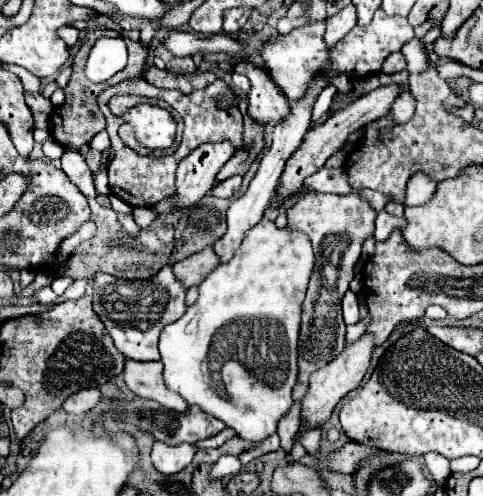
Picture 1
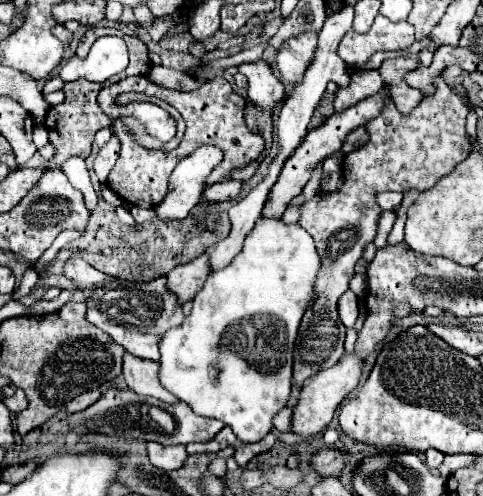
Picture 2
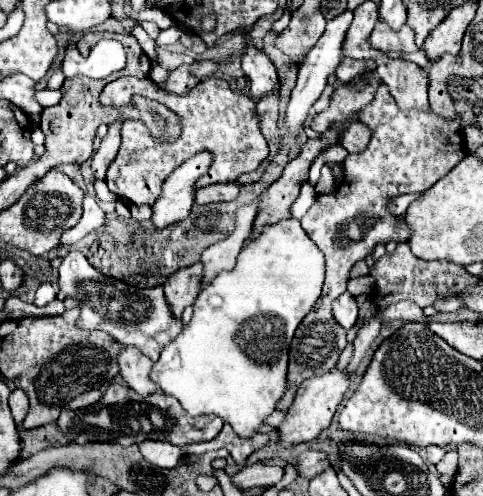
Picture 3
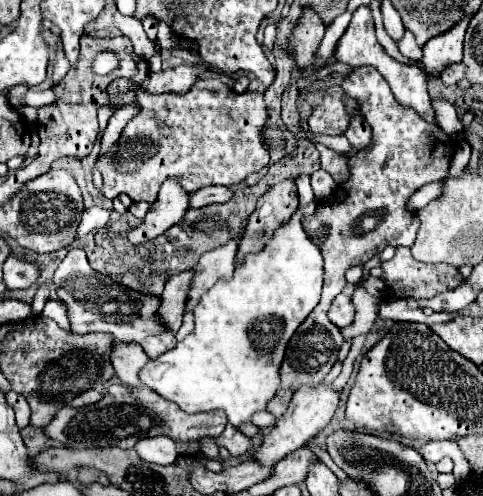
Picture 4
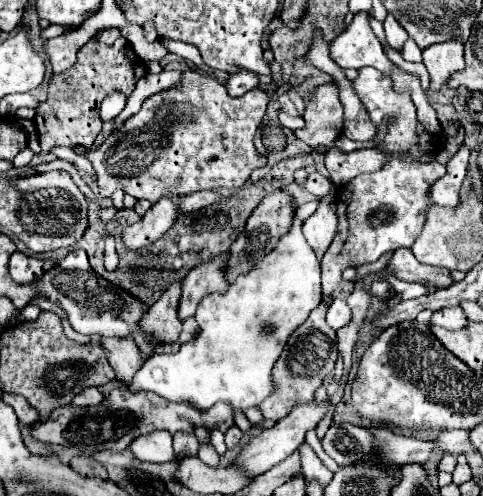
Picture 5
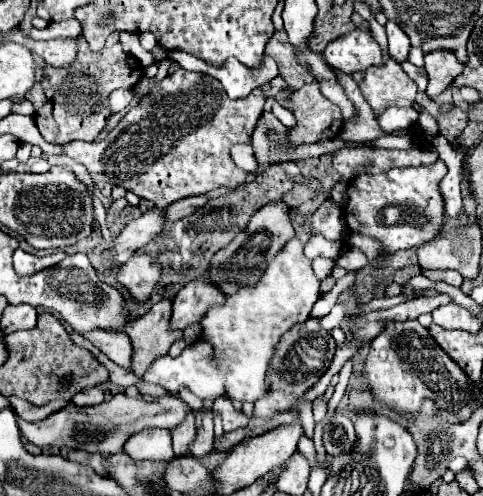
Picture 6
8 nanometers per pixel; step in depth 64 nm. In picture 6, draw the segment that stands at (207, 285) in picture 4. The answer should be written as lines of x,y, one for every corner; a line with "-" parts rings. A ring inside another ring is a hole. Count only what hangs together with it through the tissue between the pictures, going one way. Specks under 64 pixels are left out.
206,276
196,278
176,294
172,302
170,328
184,330
192,324
200,324
204,314
216,304
224,304
224,294
206,280

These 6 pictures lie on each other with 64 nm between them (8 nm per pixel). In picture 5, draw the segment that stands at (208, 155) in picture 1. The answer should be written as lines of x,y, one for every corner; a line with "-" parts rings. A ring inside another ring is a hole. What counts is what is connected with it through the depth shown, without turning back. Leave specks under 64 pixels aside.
162,198
154,204
136,224
130,224
122,232
122,242
128,250
140,250
156,242
178,218
178,208
174,198

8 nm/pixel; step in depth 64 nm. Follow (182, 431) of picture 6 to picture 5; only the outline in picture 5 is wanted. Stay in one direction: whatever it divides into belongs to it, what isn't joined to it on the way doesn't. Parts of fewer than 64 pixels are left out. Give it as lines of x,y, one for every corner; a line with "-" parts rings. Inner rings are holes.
176,432
174,434
174,452
176,458
186,458
186,456
196,456
198,452
198,440
194,436
194,432

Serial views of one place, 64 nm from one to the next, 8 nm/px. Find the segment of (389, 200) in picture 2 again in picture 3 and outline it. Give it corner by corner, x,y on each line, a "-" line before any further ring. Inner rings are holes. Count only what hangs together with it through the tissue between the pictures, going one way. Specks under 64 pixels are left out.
416,192
416,194
404,194
404,196
396,196
396,200
390,202
390,208
396,212
396,214
404,214
408,210
408,206
412,202
416,202
424,192

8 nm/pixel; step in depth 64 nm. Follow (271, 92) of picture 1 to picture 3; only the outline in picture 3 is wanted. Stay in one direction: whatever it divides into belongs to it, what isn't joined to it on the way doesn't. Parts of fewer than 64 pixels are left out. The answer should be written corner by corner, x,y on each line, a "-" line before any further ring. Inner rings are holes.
246,40
246,52
242,54
242,70
246,78
252,82
250,90
252,90
254,100
260,100
262,96
278,88
276,66
250,40

